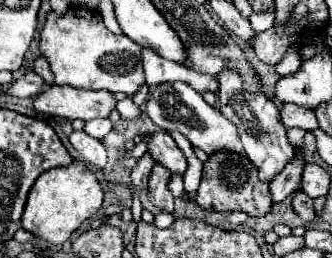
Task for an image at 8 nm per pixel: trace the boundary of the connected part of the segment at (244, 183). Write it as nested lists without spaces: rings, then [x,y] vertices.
[[[214,154],[204,164],[204,176],[198,188],[196,204],[212,212],[234,212],[240,210],[254,218],[266,216],[272,210],[272,200],[268,194],[268,182],[260,181],[256,166],[240,154]]]

